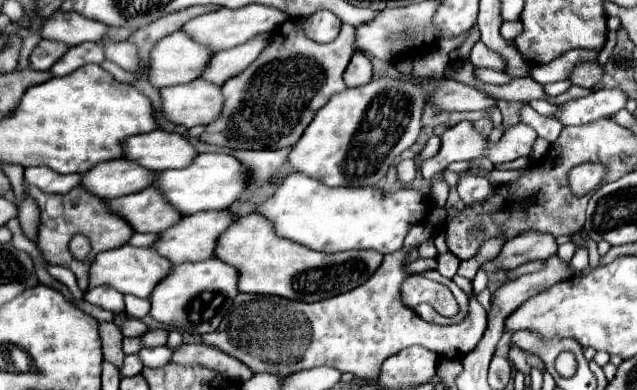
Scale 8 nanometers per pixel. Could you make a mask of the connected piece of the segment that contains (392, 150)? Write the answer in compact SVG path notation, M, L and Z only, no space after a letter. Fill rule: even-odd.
M377 76L369 84L347 88L323 106L303 140L291 148L289 164L323 180L327 186L375 186L421 132L421 114L431 84L405 82L397 76Z

